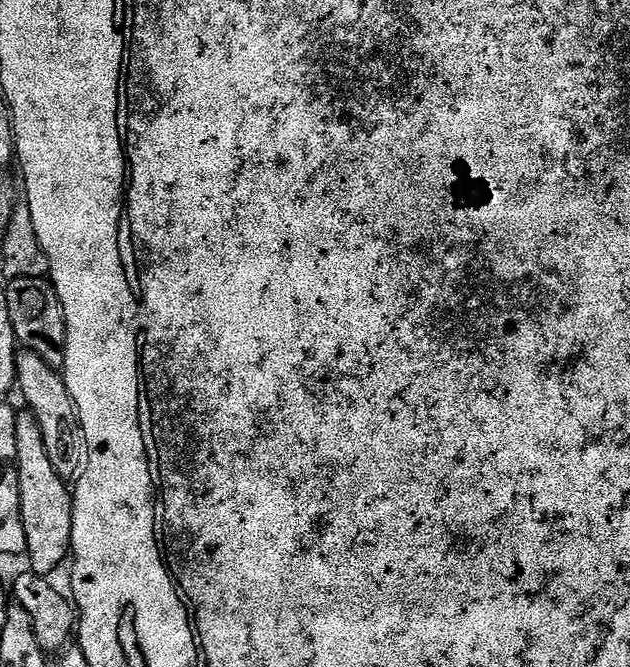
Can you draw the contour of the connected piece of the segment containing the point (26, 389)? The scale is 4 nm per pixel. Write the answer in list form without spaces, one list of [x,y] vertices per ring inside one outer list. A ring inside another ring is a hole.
[[[20,350],[16,354],[16,388],[28,403],[25,404],[27,411],[33,412],[38,418],[38,426],[42,426],[42,442],[46,442],[46,454],[50,454],[54,470],[58,470],[58,474],[65,478],[75,477],[84,467],[88,447],[82,422],[78,418],[63,375],[42,362],[38,354]]]

